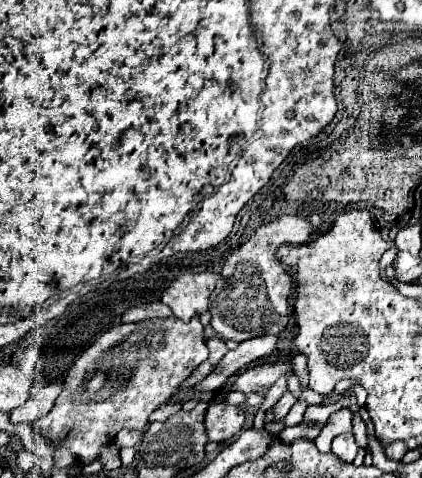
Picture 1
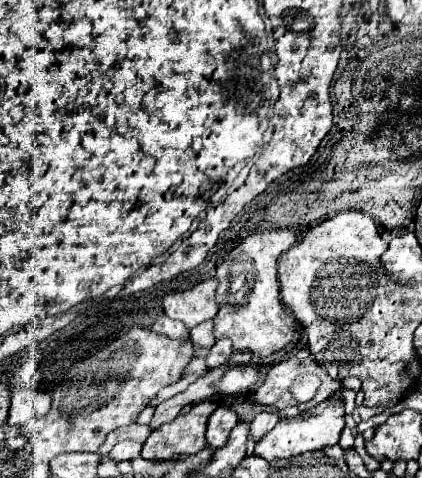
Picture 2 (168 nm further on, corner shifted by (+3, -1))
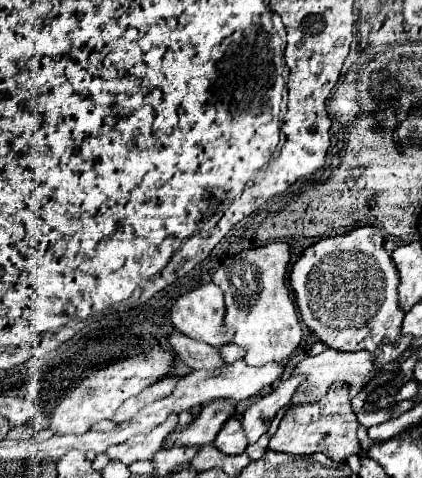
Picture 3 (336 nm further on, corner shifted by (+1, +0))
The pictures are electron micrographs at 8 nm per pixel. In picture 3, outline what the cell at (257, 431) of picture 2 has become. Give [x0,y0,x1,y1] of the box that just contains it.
[246,435,268,461]

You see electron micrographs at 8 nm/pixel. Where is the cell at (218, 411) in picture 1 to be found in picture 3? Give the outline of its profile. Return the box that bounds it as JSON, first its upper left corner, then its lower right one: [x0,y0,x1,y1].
[214,419,248,455]

